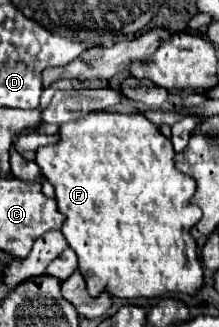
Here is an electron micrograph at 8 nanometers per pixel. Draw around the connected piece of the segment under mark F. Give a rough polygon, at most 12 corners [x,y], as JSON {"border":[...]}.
{"border":[[144,114],[36,150],[84,278],[194,294],[194,178]]}

